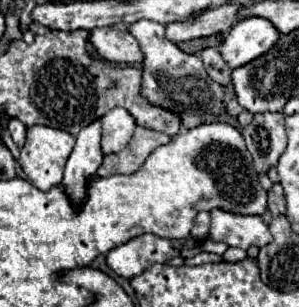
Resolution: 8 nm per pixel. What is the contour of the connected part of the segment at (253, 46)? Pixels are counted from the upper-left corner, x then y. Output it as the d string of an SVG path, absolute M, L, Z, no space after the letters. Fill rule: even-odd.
M246 17L238 21L220 43L220 53L230 69L246 65L254 57L260 57L280 37L280 31L264 17Z

